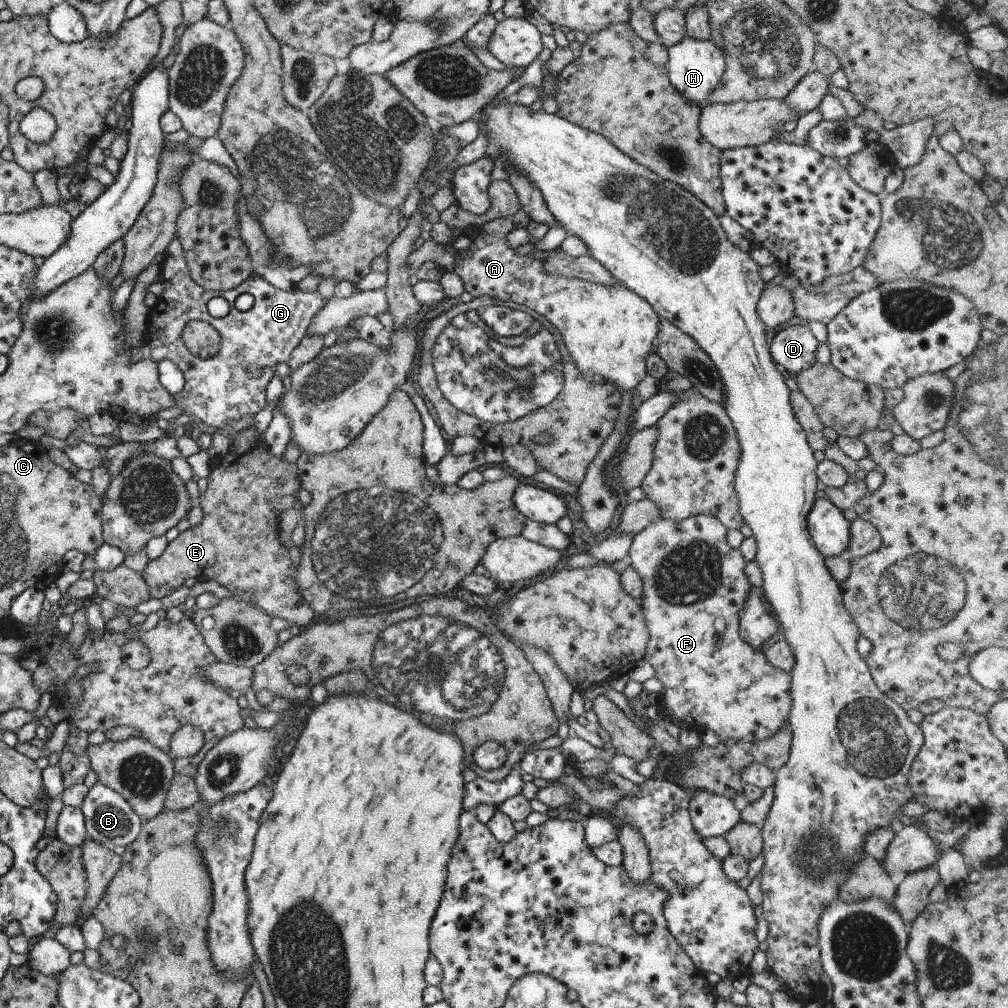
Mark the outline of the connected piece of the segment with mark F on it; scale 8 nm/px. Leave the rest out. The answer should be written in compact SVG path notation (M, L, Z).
M710 515L689 516L681 521L671 521L666 519L656 519L641 530L637 535L633 535L630 550L628 551L630 568L639 576L642 583L642 598L638 600L644 617L644 622L648 631L648 644L643 661L647 662L655 670L655 678L663 685L662 694L659 694L657 707L667 714L671 714L678 719L678 722L687 724L690 730L696 734L699 730L707 728L715 733L721 741L732 739L733 741L759 741L771 737L783 724L786 723L790 712L790 674L782 672L773 667L763 653L757 652L741 641L738 636L738 625L740 613L744 608L744 603L750 594L750 584L744 574L746 561L739 549L730 548L726 542L726 530L717 518Z

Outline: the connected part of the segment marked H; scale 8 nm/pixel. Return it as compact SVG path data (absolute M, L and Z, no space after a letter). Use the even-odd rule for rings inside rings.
M685 36L678 44L666 48L666 74L670 86L687 102L701 110L708 105L708 97L717 88L724 72L723 54L711 40L697 41Z

